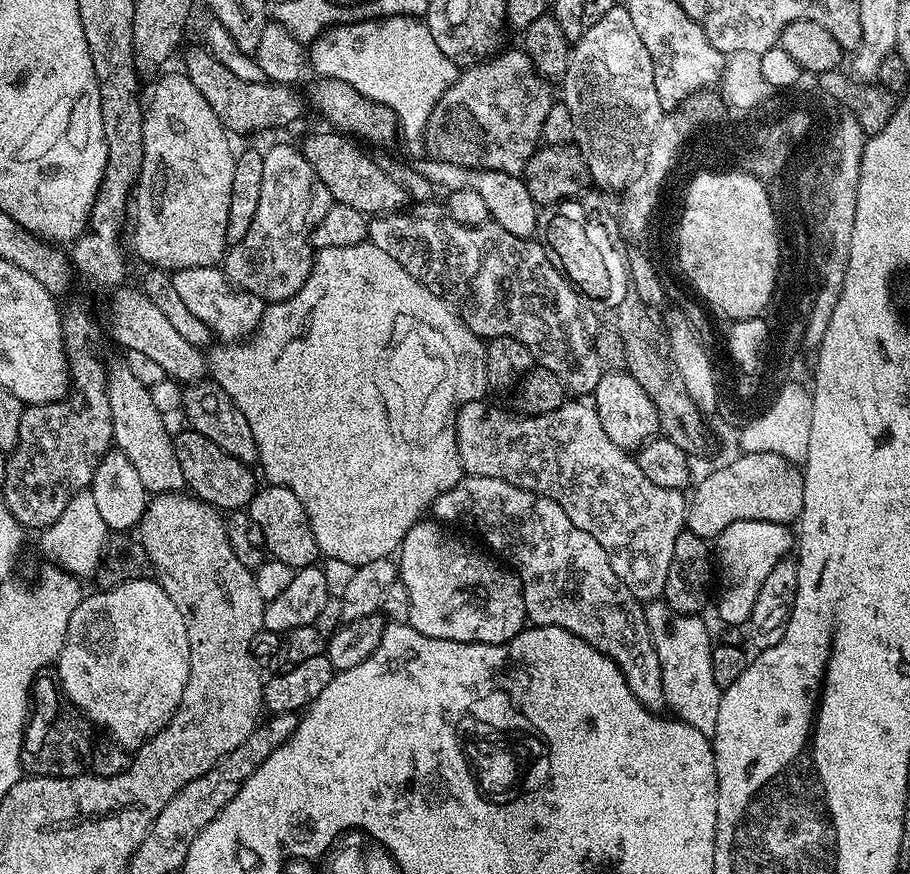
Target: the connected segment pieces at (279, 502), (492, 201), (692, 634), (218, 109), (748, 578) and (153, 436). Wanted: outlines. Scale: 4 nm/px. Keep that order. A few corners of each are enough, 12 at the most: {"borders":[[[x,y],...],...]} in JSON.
{"borders":[[[261,487],[247,515],[271,559],[295,570],[322,553],[294,490]],[[429,156],[413,168],[436,188],[471,189],[493,223],[535,235],[538,206],[515,173]],[[694,615],[654,642],[671,715],[711,738],[722,690]],[[204,48],[182,68],[236,133],[282,128],[302,110],[291,87],[243,80]],[[738,521],[714,540],[719,623],[747,625],[789,525]],[[127,359],[107,365],[115,447],[148,494],[185,487],[173,433]]]}

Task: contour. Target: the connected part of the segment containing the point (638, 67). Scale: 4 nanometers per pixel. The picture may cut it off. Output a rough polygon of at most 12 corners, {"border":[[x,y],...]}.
{"border":[[625,5],[560,86],[591,181],[623,191],[664,115]]}

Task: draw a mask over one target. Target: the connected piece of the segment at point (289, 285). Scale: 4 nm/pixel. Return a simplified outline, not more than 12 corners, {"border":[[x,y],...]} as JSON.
{"border":[[299,147],[264,152],[250,234],[222,271],[288,300],[312,273],[333,204]]}

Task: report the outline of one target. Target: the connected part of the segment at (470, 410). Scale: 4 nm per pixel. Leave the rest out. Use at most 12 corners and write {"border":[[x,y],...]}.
{"border":[[591,403],[456,413],[469,476],[558,502],[641,602],[685,493],[654,486]]}

